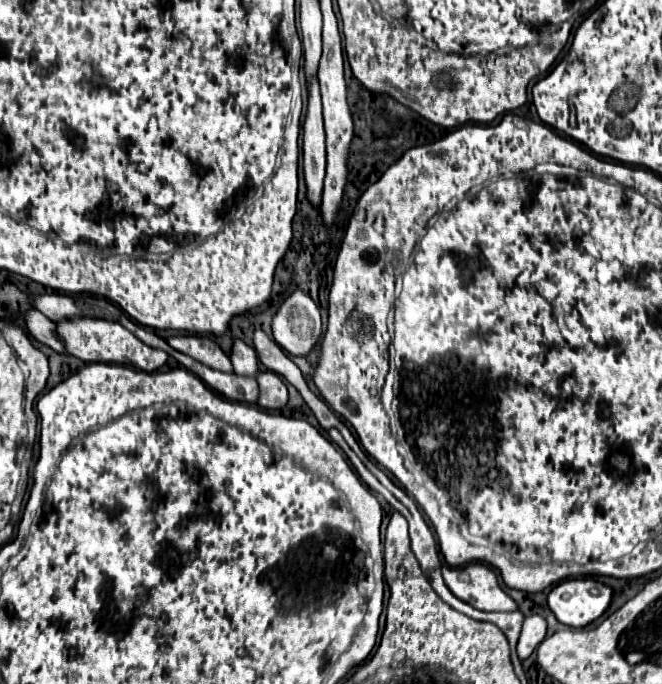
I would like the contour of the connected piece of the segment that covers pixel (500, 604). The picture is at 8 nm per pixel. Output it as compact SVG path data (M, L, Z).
M469 563L463 567L443 565L445 585L463 601L483 611L515 611L515 601L499 587L495 571L487 563Z

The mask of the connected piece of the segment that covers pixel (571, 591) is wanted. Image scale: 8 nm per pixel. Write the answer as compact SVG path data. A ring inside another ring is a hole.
M567 579L547 595L553 615L569 627L585 627L595 621L611 603L611 589L593 579Z

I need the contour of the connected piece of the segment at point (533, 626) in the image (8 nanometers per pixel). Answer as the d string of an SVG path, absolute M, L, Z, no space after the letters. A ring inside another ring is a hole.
M527 615L521 627L521 637L517 643L517 655L519 659L527 659L535 647L545 639L547 633L547 623L541 615Z

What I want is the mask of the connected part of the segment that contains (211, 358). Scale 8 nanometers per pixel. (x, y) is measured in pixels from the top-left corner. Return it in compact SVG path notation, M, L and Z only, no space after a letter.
M173 335L167 339L167 343L177 351L183 351L185 355L191 355L193 359L199 359L201 363L207 363L219 371L233 371L229 357L207 335Z

